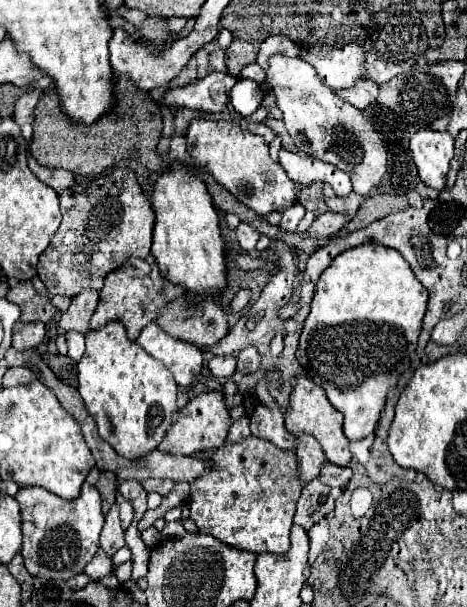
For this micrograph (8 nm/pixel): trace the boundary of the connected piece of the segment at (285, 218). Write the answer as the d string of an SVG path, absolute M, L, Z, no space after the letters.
M293 203L291 207L287 207L287 209L281 213L281 223L279 223L279 227L281 227L283 231L295 231L295 227L297 227L297 223L301 221L303 215L305 215L303 205L301 205L301 203Z

